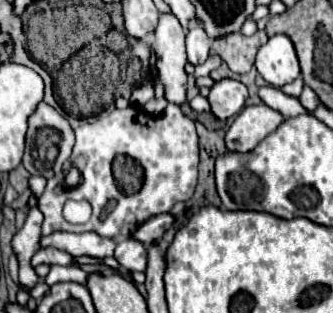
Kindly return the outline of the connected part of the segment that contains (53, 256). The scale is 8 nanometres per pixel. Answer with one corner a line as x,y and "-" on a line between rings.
40,248
34,258
32,258
32,266
36,268
38,264
48,264
48,266
54,266
54,264
60,264
60,266
68,266
72,264
74,258
66,252
60,252
56,248

